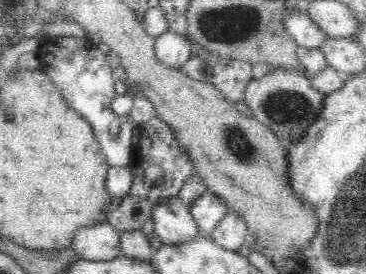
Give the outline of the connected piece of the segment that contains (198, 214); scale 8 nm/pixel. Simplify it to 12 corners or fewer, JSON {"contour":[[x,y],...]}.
{"contour":[[205,191],[190,204],[200,236],[210,237],[228,204]]}

